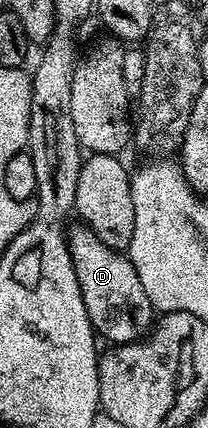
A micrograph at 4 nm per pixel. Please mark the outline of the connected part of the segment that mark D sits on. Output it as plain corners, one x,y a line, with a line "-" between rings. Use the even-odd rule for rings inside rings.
81,224
69,227
68,241
76,280
80,280
80,296
84,296
84,308
88,308
88,320
94,325
95,335
103,334
110,344
147,337
156,321
156,311
148,300
148,292
144,292
144,284
140,284
140,276
136,276
133,261
123,251
108,248

